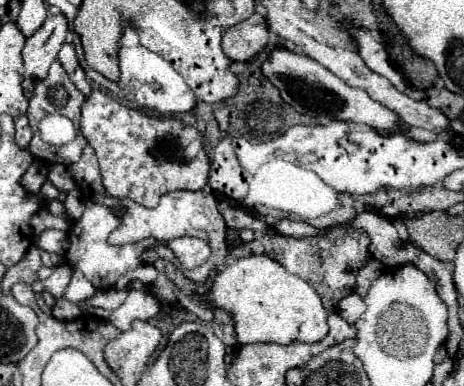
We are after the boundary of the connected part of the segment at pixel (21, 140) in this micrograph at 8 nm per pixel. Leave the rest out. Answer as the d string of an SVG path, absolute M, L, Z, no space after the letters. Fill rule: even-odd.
M26 116L16 118L16 144L20 148L28 148L30 140L32 140L32 132L30 132L30 126L28 126Z

